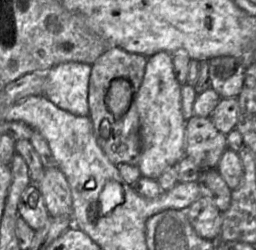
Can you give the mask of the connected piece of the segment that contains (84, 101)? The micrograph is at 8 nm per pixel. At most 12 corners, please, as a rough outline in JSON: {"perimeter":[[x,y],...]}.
{"perimeter":[[59,64],[45,73],[44,95],[89,116],[91,65]]}

